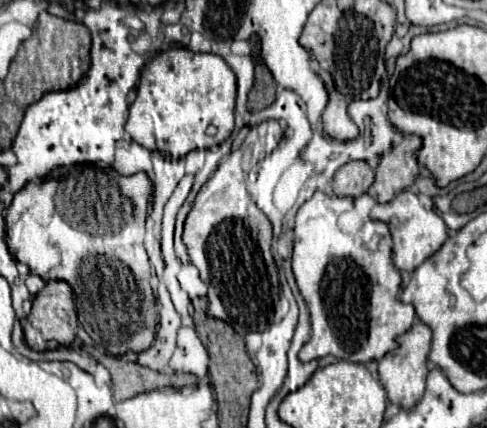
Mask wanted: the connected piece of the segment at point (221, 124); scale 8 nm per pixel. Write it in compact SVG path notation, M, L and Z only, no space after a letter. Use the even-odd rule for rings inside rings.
M184 47L168 49L142 69L138 95L128 111L126 133L148 151L160 151L178 161L190 151L224 143L234 129L234 105L236 75L224 59L214 53L192 53ZM210 125L216 127L214 135L206 135Z

